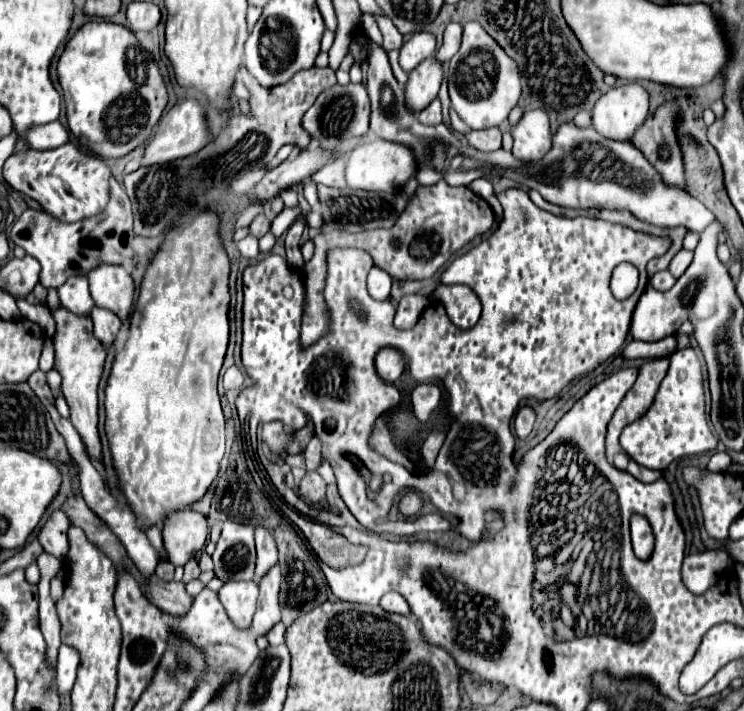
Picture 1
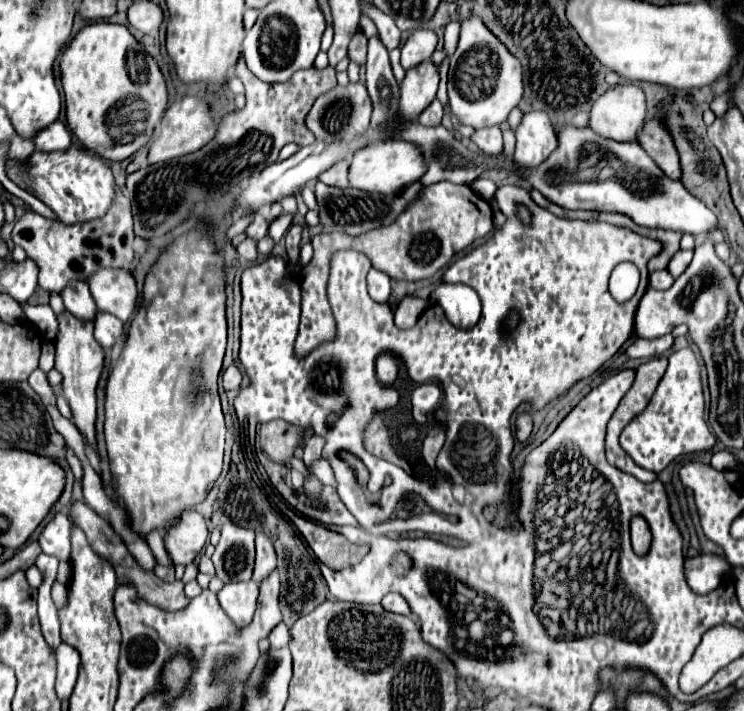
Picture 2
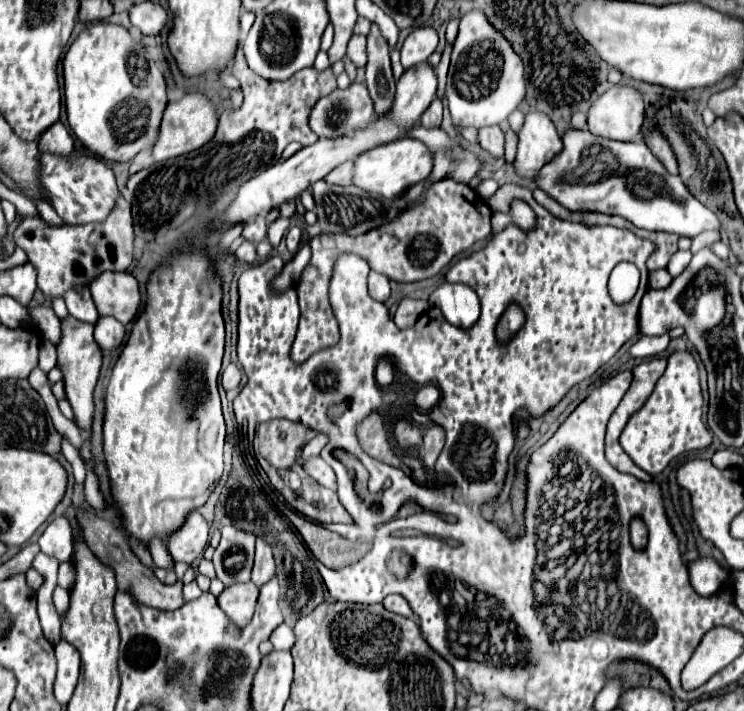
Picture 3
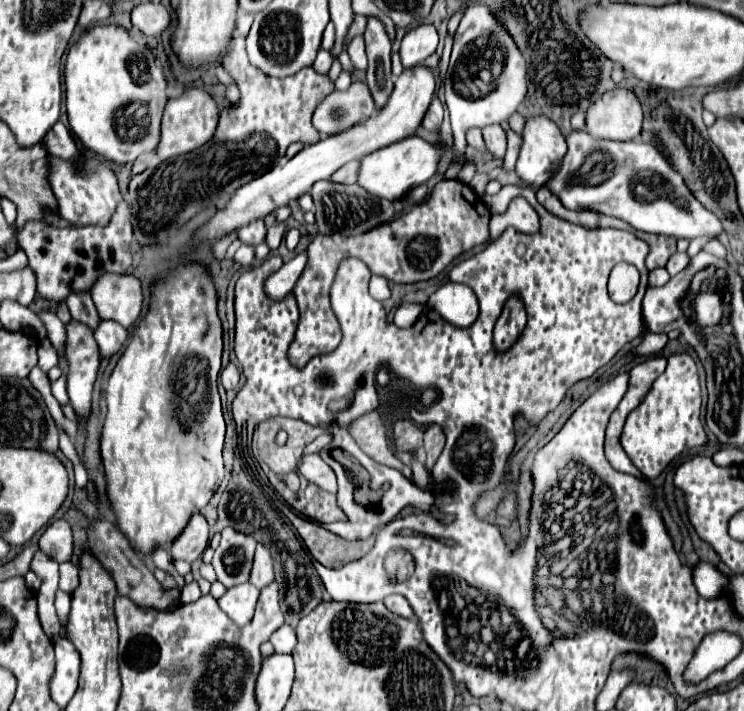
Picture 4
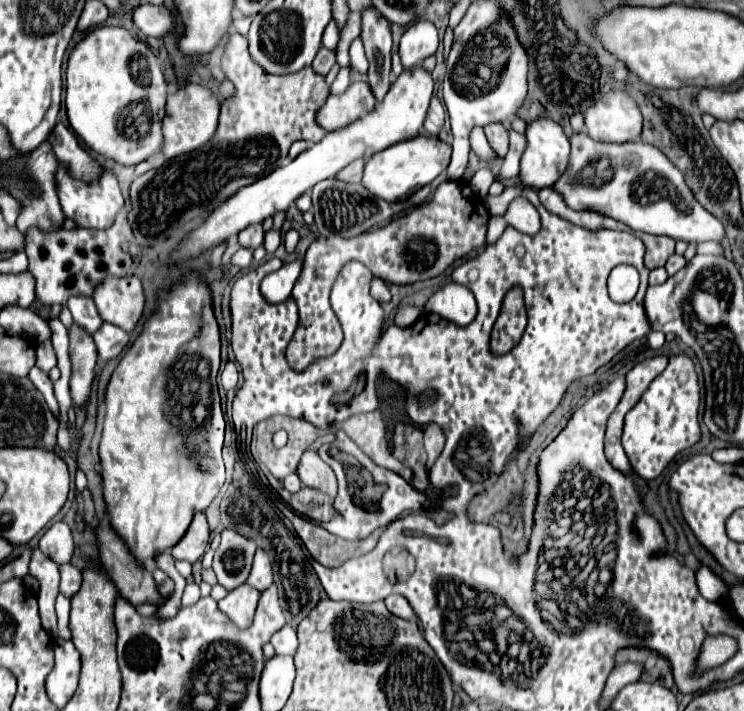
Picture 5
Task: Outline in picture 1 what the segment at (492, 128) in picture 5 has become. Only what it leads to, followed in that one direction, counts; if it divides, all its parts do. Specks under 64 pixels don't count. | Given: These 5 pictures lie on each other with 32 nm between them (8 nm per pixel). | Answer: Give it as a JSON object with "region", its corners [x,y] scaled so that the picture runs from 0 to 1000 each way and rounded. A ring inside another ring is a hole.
{"region":[[[656,180],[656,183],[634,183],[624,191],[632,205],[651,211],[651,214],[664,214],[672,211],[675,205],[675,186],[669,180]]]}

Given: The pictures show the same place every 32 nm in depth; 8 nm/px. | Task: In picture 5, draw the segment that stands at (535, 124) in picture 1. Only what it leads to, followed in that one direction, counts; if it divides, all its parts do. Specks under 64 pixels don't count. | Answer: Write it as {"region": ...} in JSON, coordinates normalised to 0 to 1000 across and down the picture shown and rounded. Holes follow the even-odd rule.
{"region":[[[720,166],[715,172],[710,172],[707,177],[707,211],[699,222],[699,253],[712,262],[712,264],[739,264],[747,256],[747,248],[753,242],[758,242],[758,231],[763,231],[763,214],[766,214],[766,203],[763,194],[755,183],[753,174],[747,174],[745,169],[737,166]]]}

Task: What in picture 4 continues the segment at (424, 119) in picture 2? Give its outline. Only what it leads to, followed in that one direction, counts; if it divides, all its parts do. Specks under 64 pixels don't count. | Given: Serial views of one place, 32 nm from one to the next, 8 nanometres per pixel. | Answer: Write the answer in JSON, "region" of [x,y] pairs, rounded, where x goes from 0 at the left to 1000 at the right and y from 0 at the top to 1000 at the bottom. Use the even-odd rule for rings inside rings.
{"region":[[[583,138],[575,158],[573,158],[573,163],[570,163],[570,169],[567,169],[567,177],[573,183],[589,183],[591,174],[594,174],[594,160],[597,160],[594,143],[589,138]]]}

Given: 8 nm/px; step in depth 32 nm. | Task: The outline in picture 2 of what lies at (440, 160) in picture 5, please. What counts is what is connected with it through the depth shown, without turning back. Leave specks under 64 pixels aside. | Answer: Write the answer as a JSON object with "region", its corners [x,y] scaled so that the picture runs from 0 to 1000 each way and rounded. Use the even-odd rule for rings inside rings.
{"region":[[[503,197],[500,203],[492,203],[481,208],[470,222],[468,236],[468,259],[481,267],[492,270],[511,270],[519,276],[540,270],[551,256],[565,253],[570,245],[570,222],[565,219],[562,208],[554,208],[554,203],[543,197]]]}

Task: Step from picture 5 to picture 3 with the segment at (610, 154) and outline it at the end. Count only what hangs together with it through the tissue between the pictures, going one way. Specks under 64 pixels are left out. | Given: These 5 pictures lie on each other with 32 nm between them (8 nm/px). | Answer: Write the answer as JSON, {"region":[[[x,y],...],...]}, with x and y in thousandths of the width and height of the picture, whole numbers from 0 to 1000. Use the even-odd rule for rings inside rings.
{"region":[[[763,180],[755,188],[755,203],[755,214],[750,214],[737,231],[731,231],[731,236],[726,236],[726,245],[718,253],[718,259],[758,293],[831,301],[858,321],[906,326],[911,332],[927,335],[952,323],[968,323],[962,301],[954,298],[941,281],[935,281],[911,248],[901,248],[895,236],[882,225],[882,219],[876,219],[866,200],[825,200],[806,191],[796,191],[793,183]]]}

